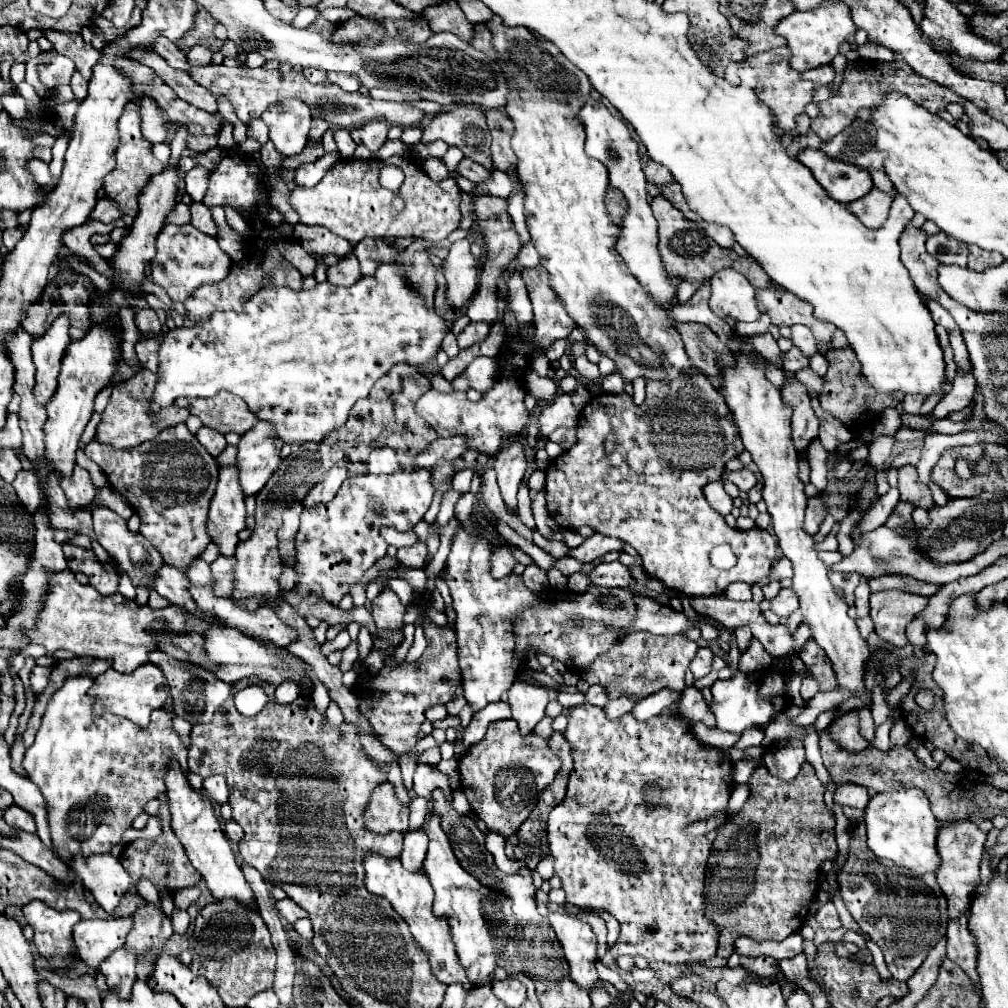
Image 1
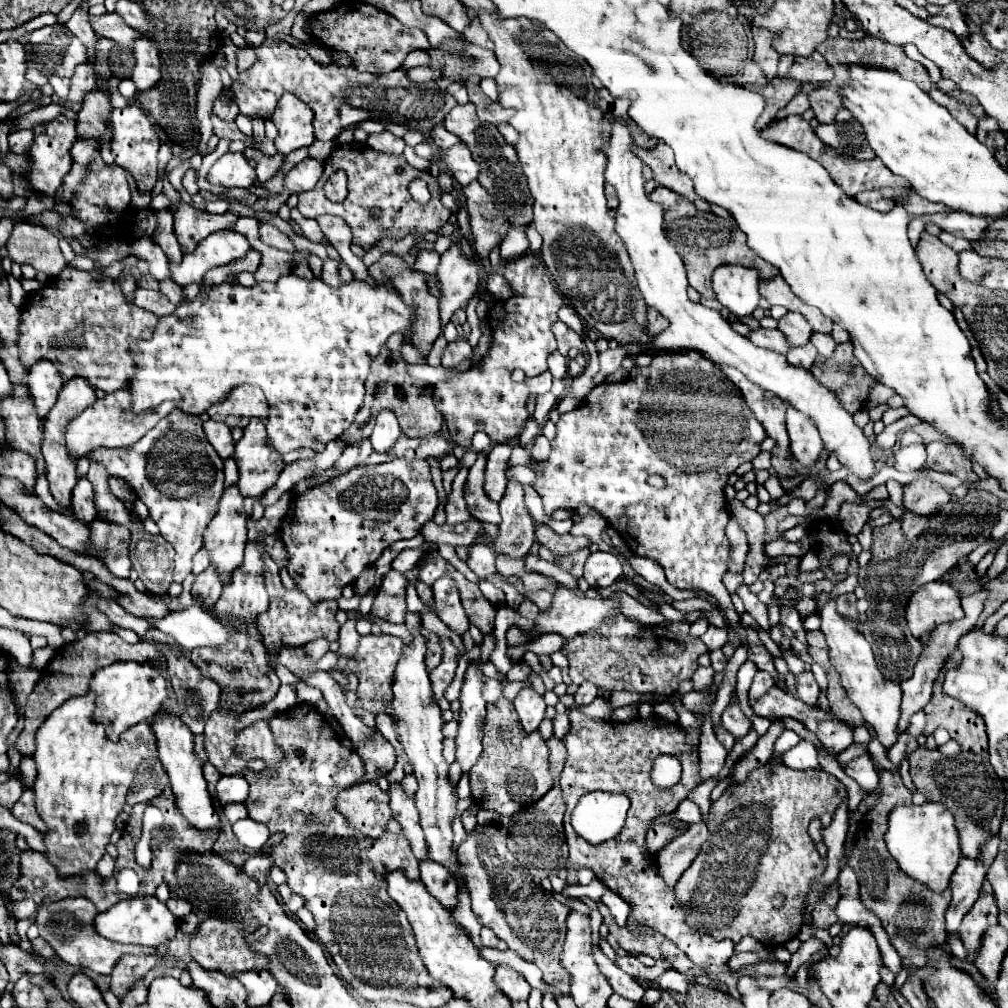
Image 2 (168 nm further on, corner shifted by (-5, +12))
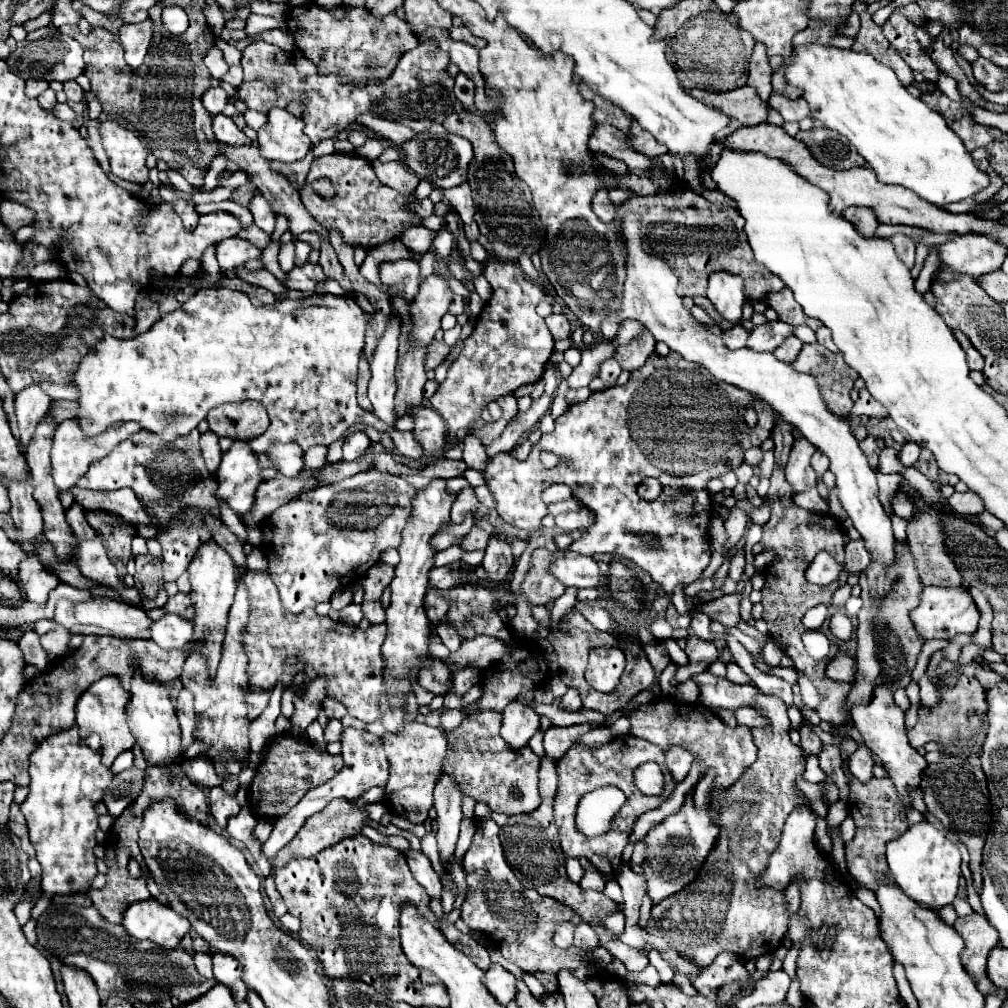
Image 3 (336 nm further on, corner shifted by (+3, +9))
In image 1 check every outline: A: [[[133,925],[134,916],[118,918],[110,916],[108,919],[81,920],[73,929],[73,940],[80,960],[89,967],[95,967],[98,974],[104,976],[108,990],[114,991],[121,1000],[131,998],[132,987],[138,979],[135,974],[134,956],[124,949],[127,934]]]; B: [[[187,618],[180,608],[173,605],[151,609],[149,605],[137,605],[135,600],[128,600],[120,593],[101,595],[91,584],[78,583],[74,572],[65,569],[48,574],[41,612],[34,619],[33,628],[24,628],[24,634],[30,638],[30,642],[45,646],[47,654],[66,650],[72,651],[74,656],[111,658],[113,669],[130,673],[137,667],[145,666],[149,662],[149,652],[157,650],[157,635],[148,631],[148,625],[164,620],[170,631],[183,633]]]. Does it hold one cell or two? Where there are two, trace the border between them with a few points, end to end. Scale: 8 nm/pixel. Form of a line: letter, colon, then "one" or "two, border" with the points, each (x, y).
A: two, border (123, 948), (119, 947), (111, 952), (95, 967)
B: one

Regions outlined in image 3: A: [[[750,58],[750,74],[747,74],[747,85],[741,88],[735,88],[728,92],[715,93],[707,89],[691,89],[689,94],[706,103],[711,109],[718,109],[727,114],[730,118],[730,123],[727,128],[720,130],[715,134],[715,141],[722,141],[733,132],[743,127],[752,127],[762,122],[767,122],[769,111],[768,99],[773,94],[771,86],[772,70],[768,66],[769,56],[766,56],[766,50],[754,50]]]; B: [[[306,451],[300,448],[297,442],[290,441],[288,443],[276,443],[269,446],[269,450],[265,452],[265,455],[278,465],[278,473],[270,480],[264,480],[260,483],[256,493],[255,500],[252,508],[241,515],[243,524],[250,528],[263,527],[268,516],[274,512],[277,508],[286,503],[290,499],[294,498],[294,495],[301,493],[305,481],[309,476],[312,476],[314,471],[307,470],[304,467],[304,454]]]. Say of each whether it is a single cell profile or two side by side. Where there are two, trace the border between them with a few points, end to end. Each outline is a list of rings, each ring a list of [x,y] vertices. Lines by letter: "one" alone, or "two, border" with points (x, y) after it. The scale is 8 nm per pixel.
A: two, border (747, 85), (750, 85), (757, 95), (767, 103)
B: two, border (304, 468), (297, 477), (288, 477), (278, 472)

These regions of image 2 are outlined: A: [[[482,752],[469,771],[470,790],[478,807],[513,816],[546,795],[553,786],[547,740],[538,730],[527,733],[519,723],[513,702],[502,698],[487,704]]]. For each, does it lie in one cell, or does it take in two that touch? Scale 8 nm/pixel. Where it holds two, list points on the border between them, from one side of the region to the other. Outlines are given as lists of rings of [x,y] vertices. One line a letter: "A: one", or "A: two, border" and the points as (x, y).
A: one

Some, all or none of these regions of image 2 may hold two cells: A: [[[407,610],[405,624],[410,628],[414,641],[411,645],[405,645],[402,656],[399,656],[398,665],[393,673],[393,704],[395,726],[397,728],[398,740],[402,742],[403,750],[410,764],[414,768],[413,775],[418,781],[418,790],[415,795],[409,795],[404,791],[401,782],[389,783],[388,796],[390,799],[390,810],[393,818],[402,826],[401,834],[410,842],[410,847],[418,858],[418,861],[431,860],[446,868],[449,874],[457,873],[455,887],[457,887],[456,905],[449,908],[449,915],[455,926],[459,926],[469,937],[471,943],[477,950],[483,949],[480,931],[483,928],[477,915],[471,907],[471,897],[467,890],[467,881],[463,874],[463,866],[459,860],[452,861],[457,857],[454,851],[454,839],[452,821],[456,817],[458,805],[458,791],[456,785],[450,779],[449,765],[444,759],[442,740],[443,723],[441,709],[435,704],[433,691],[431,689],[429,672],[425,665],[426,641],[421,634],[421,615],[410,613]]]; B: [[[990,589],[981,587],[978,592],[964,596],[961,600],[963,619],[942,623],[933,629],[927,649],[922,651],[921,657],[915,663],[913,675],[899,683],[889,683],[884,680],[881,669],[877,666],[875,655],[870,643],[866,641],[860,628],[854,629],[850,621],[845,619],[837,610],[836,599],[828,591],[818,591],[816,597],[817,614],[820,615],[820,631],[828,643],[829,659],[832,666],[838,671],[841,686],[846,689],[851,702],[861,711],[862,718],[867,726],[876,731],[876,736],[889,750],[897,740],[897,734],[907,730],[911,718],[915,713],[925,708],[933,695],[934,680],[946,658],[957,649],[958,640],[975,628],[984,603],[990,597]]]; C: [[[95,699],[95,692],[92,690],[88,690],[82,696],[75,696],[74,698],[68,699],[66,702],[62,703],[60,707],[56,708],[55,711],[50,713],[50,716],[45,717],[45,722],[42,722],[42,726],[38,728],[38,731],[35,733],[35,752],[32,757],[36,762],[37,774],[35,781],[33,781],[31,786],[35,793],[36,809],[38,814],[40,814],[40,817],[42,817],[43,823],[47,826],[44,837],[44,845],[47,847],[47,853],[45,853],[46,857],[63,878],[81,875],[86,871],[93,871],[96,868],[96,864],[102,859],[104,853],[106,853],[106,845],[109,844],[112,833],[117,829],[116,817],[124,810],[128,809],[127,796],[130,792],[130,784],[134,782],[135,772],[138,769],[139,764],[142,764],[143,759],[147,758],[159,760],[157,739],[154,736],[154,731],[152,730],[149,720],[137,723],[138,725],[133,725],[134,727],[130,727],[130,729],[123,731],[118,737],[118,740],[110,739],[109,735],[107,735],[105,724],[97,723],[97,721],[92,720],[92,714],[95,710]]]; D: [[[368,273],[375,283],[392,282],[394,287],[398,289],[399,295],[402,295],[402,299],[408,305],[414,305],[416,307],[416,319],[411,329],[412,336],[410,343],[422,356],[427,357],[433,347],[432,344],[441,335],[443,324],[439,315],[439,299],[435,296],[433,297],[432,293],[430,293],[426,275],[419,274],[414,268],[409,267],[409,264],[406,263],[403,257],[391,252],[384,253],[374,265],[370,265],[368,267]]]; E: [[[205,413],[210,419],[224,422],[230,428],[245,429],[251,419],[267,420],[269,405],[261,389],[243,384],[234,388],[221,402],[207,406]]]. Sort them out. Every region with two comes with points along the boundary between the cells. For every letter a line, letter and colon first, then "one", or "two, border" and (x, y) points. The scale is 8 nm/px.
A: two, border (415, 795), (414, 802), (418, 811), (418, 822), (425, 838), (427, 855), (430, 859)
B: two, border (899, 683), (901, 700), (900, 714), (896, 726), (898, 732)
C: one
D: one
E: one

